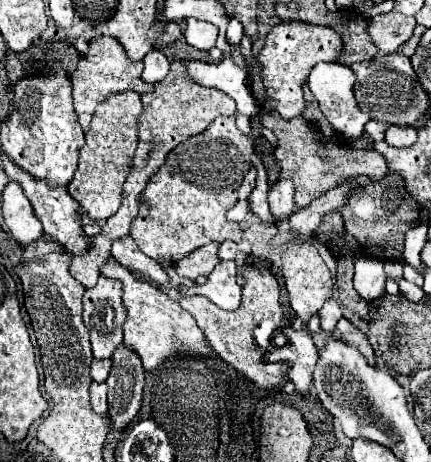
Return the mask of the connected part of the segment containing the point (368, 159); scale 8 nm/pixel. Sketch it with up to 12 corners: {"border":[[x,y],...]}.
{"border":[[261,111],[279,139],[295,207],[351,177],[387,175],[383,155],[351,151],[303,117]]}

